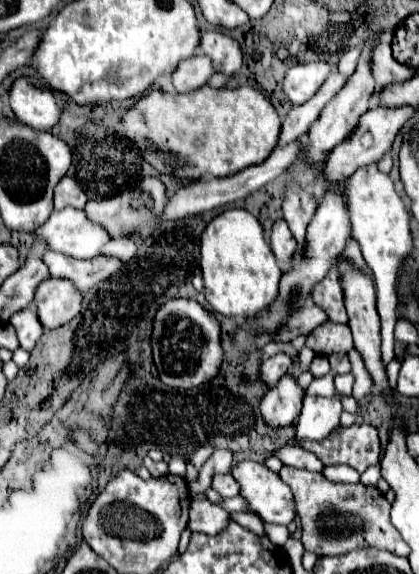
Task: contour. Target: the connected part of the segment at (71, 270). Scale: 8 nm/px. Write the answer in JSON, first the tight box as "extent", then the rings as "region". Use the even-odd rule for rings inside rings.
{"extent":[44,251,124,291],"region":[[[54,251],[44,253],[44,261],[52,277],[70,279],[80,291],[92,289],[94,283],[108,279],[110,275],[118,273],[124,265],[122,261],[110,255],[98,255],[94,259],[76,259],[76,257],[54,253]]]}

